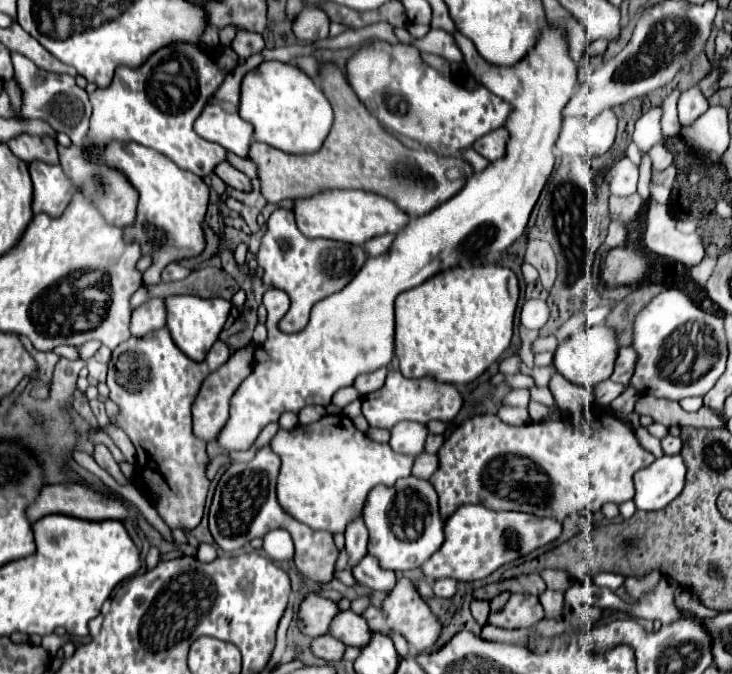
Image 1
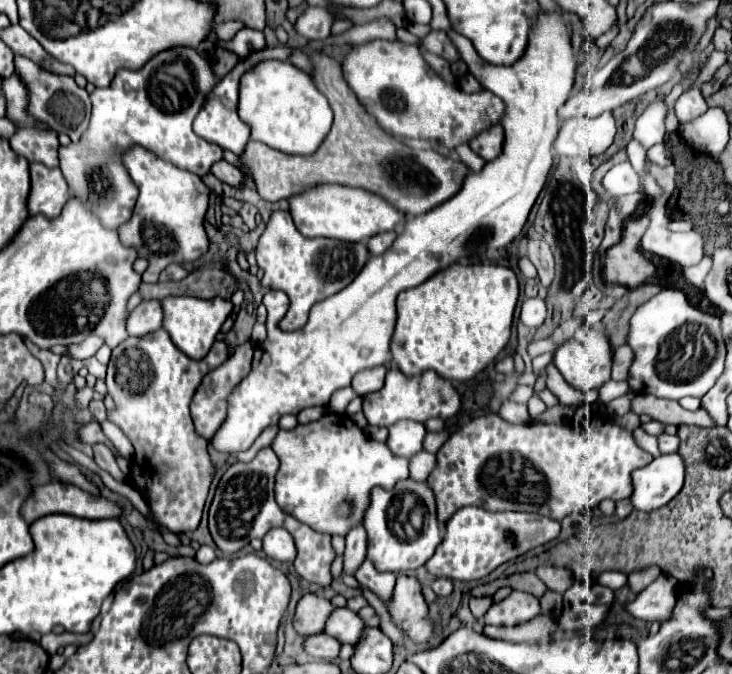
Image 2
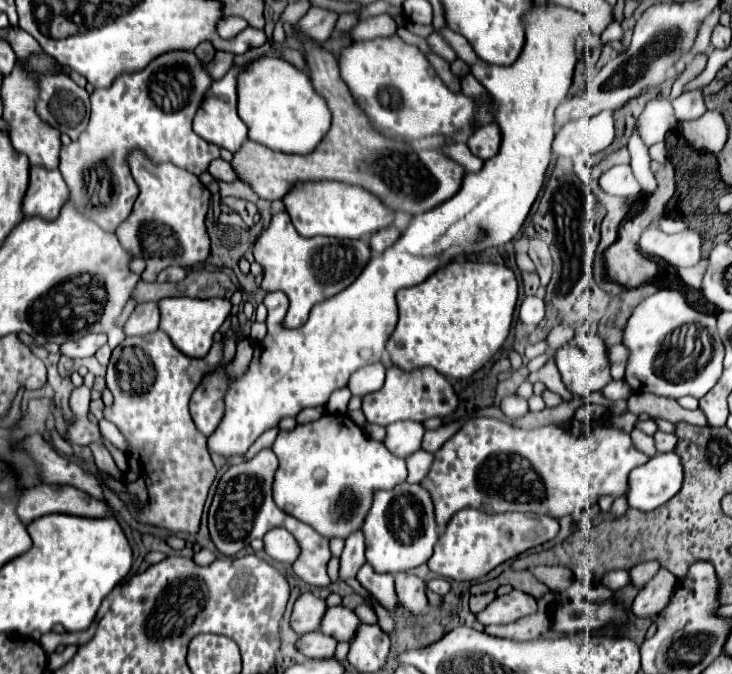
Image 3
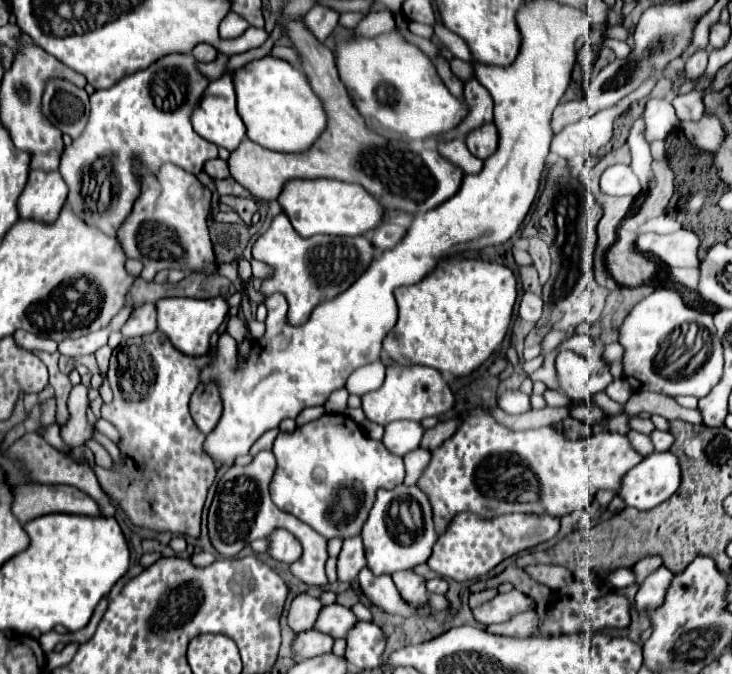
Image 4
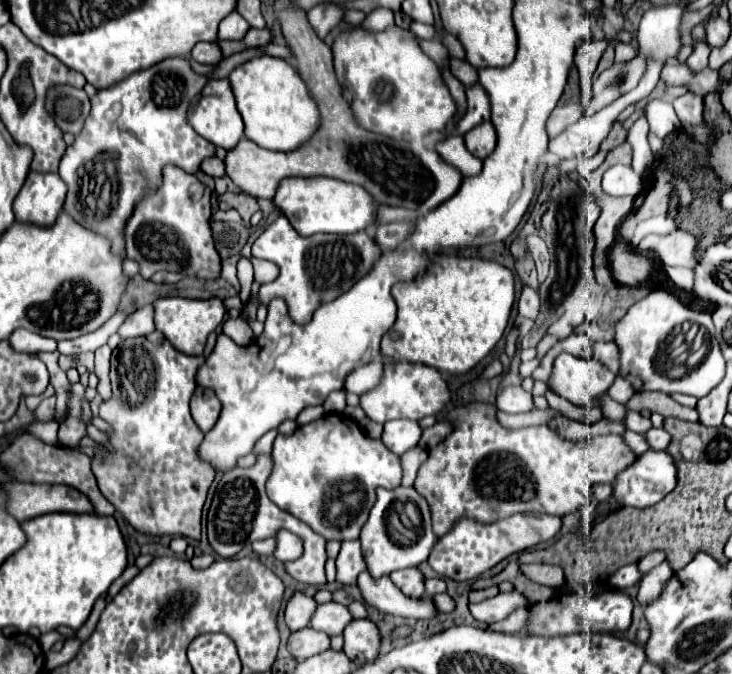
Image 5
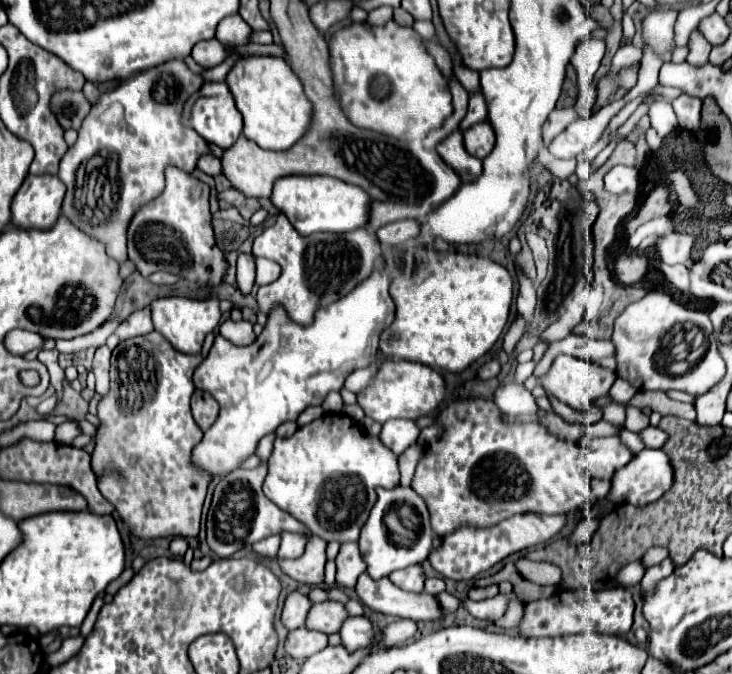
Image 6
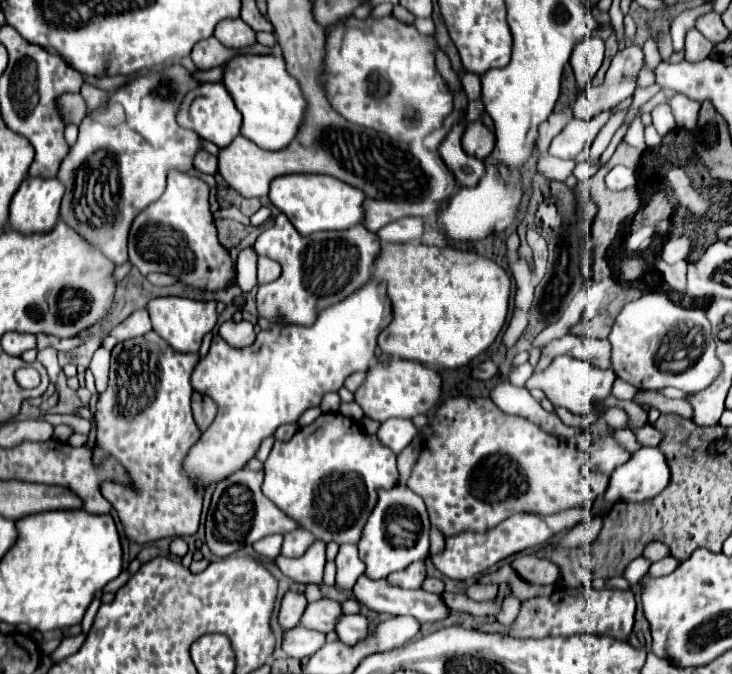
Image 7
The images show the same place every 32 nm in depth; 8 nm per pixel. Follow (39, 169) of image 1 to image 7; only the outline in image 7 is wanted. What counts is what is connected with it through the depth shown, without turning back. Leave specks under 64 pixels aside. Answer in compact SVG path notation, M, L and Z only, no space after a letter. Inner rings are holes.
M26 178L10 202L10 228L20 234L50 232L58 222L64 186L56 178Z

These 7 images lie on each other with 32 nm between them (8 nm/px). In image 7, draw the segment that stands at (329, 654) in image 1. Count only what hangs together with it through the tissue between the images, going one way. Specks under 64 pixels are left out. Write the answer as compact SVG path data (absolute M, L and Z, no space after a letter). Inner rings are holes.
M296 626L292 630L284 630L282 650L292 658L308 658L316 650L324 646L324 634L316 630L308 630L304 626Z

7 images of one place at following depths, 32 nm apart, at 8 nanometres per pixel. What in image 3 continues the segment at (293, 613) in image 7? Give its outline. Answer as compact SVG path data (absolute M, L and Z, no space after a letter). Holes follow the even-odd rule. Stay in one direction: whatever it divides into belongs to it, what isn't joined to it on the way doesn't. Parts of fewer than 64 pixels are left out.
M300 594L298 600L294 602L292 616L290 616L292 630L296 634L306 634L306 632L318 630L326 608L328 606L322 598L316 598L312 594Z

